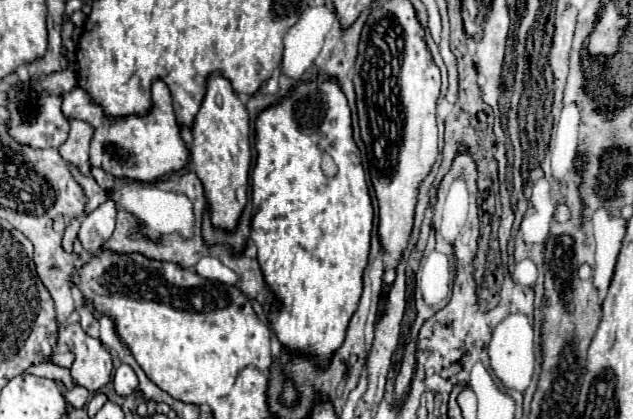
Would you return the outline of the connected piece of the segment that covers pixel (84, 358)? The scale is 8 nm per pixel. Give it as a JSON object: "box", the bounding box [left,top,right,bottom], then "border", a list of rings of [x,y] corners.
{"box":[59,325,113,393],"border":[[[71,325],[67,329],[59,329],[59,343],[67,343],[75,353],[75,363],[71,365],[75,385],[83,385],[95,393],[109,381],[113,365],[99,339],[89,337],[79,325]]]}

